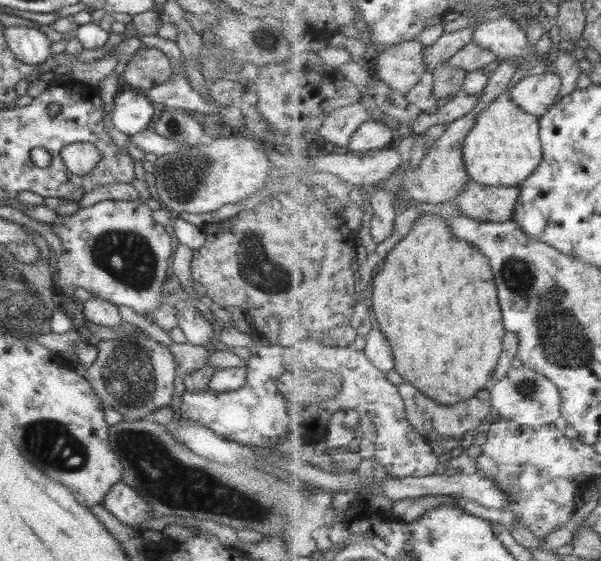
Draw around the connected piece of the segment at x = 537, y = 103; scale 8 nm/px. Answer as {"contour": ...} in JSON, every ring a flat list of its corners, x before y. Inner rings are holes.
{"contour":[[541,69,520,79,510,90,510,96,515,103,539,117,559,101,559,93,561,77,555,71]]}

